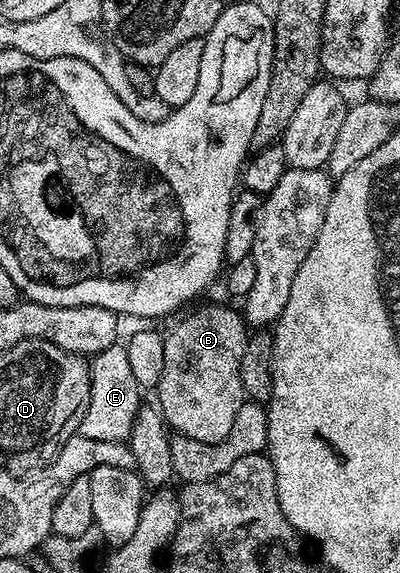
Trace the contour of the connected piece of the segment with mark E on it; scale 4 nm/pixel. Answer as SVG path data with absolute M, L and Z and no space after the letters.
M113 345L91 356L92 385L90 405L80 422L79 434L94 437L98 441L122 443L131 437L132 423L142 404L142 389L134 381L130 360L126 358L126 346Z

